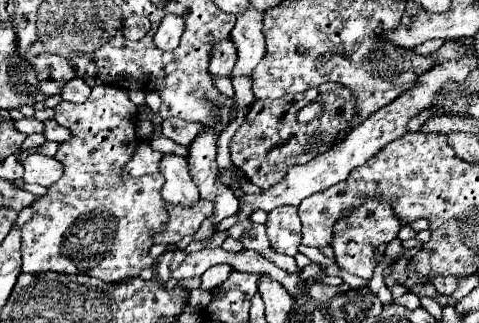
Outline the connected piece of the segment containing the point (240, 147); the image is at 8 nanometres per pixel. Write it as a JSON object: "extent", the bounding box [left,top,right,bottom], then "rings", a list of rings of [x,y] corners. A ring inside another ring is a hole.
{"extent":[229,83,357,191],"rings":[[[323,83],[305,93],[285,95],[281,99],[257,99],[251,105],[247,119],[231,139],[229,147],[233,165],[241,169],[253,185],[265,191],[279,183],[279,179],[285,177],[285,171],[289,171],[289,167],[307,163],[321,151],[329,149],[333,145],[333,139],[337,139],[339,131],[343,131],[357,115],[355,105],[357,97],[341,83]],[[313,101],[321,101],[325,105],[323,115],[317,117],[313,123],[299,125],[295,121],[297,111]]]}

